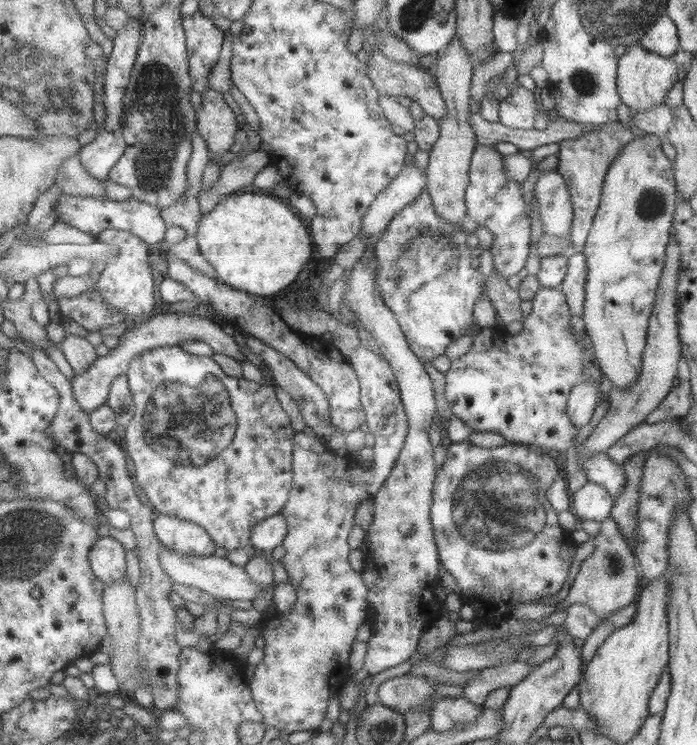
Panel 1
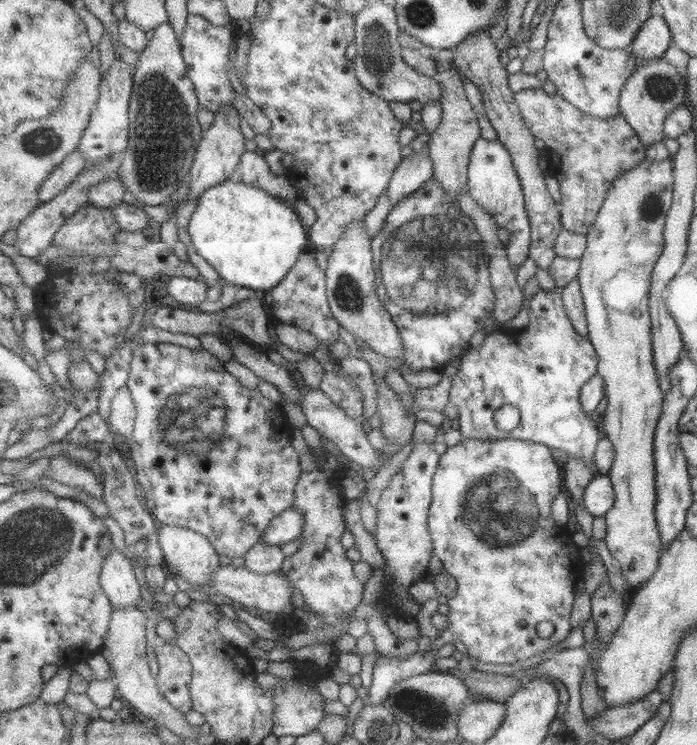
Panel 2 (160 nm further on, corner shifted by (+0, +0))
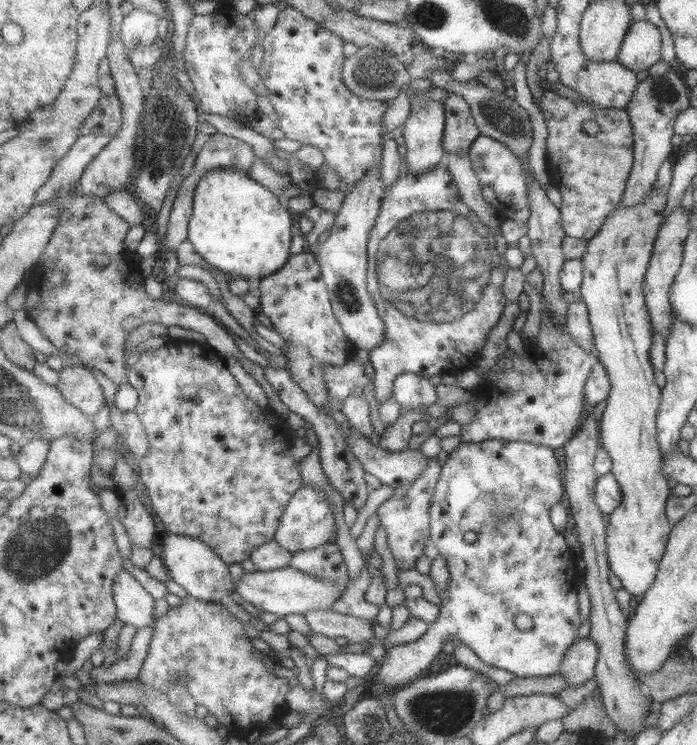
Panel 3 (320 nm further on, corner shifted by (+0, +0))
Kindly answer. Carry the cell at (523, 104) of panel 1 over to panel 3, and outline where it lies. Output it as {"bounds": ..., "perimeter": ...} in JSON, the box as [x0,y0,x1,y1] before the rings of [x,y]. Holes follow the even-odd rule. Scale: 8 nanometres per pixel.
{"bounds":[541,90,634,238],"perimeter":[[[543,90],[541,110],[547,117],[547,155],[551,164],[552,182],[563,195],[560,206],[567,236],[593,238],[614,212],[630,176],[634,160],[634,134],[626,109],[608,109],[573,101],[557,92]]]}

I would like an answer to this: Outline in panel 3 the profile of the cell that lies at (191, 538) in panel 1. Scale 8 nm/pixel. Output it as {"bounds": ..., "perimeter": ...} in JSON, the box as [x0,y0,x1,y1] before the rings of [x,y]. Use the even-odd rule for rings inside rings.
{"bounds":[158,533,236,603],"perimeter":[[[164,533],[158,552],[162,556],[169,576],[189,595],[199,600],[218,603],[218,600],[231,596],[231,593],[236,590],[236,584],[229,574],[229,564],[215,552],[214,547],[209,546],[202,539],[193,538],[191,535]]]}

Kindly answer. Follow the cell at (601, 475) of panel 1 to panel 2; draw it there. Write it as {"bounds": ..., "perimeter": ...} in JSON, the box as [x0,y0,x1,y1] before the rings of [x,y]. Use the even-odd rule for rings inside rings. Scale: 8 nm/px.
{"bounds":[449,289,603,476],"perimeter":[[[561,289],[539,291],[530,300],[530,323],[516,334],[492,332],[477,350],[469,348],[461,358],[460,370],[451,378],[449,402],[457,407],[459,429],[465,438],[505,439],[518,438],[538,442],[567,452],[569,458],[581,458],[591,468],[594,476],[603,476],[595,467],[594,450],[599,440],[599,430],[591,417],[583,411],[581,390],[583,384],[597,373],[598,356],[589,339],[579,335],[564,305]],[[506,405],[519,408],[521,424],[513,432],[505,432],[495,422],[495,412]]]}

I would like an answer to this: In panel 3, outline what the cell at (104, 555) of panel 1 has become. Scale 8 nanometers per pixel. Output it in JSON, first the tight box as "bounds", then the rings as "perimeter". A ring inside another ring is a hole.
{"bounds":[115,570,156,629],"perimeter":[[[122,570],[115,581],[115,604],[118,618],[136,629],[153,626],[156,598],[136,580],[129,570]]]}

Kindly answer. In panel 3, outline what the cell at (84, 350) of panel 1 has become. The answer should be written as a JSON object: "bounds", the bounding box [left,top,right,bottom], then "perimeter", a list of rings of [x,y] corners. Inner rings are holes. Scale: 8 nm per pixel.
{"bounds":[57,364,107,417],"perimeter":[[[67,364],[59,373],[57,386],[69,403],[92,417],[101,413],[101,409],[107,405],[107,398],[103,394],[101,384],[87,368],[78,364]]]}

